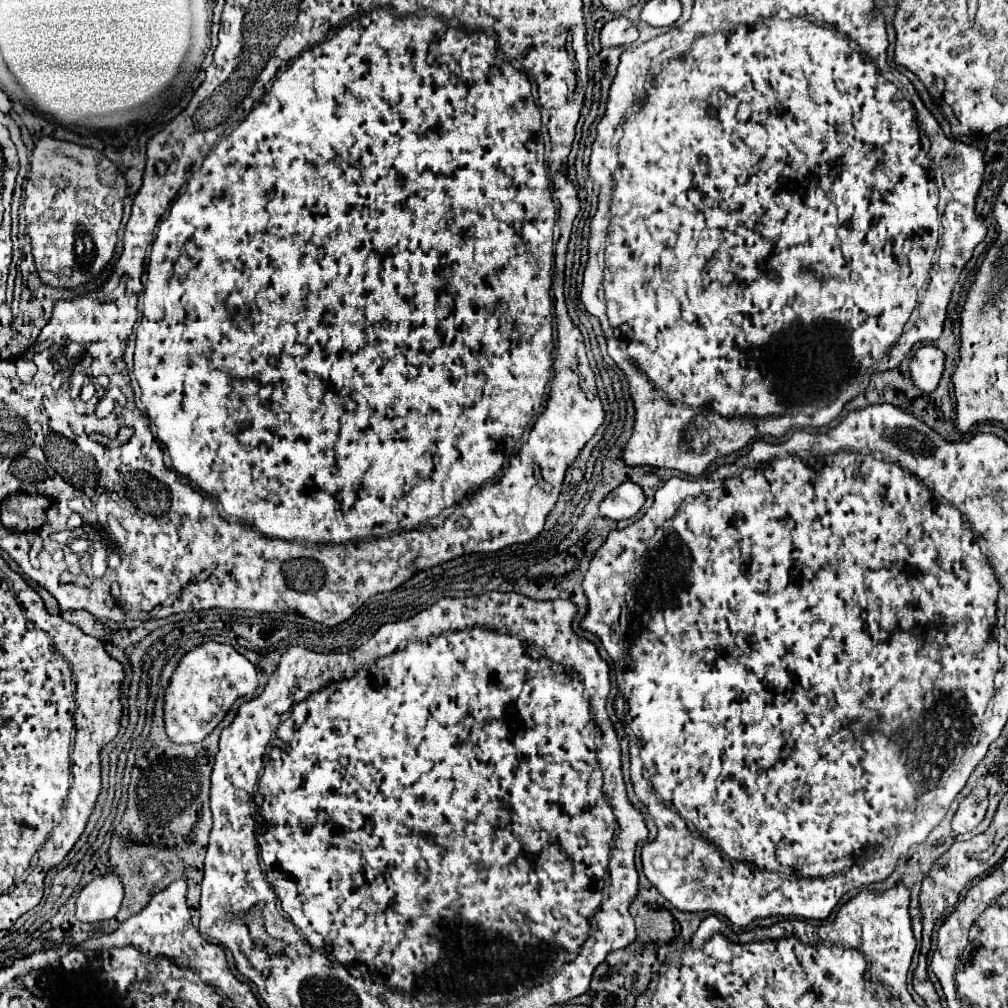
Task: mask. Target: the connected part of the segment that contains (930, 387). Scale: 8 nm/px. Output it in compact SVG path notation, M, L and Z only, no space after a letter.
M923 346L915 352L911 360L911 378L923 394L929 394L937 388L943 374L943 362L945 354L939 348Z

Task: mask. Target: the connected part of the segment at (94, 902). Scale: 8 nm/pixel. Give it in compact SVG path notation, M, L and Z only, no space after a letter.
M117 874L91 880L77 896L77 918L81 922L103 922L115 918L123 900L123 882Z

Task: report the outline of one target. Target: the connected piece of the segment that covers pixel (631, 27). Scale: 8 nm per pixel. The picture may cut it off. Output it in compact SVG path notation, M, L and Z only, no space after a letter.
M619 16L619 18L609 20L603 26L603 30L599 34L599 42L605 48L611 48L611 46L629 46L629 44L633 44L637 40L637 36L639 36L637 26L631 20L627 20L625 16Z

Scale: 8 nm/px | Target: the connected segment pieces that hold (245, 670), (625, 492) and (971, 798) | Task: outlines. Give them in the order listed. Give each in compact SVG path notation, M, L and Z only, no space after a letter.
M205 642L193 648L181 658L165 694L165 730L169 740L177 744L201 742L223 720L233 702L245 694L255 692L255 688L255 666L233 646Z
M625 482L605 496L605 500L599 504L599 514L615 522L627 520L641 510L643 502L645 502L643 490L633 482Z
M977 786L971 790L971 794L959 804L959 810L953 816L951 828L955 834L971 832L979 822L985 818L989 804L989 790L985 786Z

